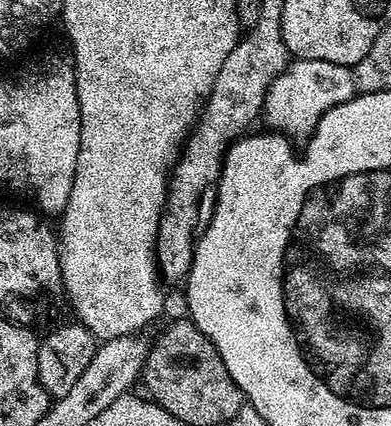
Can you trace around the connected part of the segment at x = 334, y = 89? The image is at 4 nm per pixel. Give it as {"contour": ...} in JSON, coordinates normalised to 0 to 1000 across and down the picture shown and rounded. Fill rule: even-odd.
{"contour":[[[752,138],[691,202],[673,232],[668,272],[691,293],[691,303],[780,329],[841,254],[903,230],[910,216],[908,176],[895,157],[852,143]]]}

